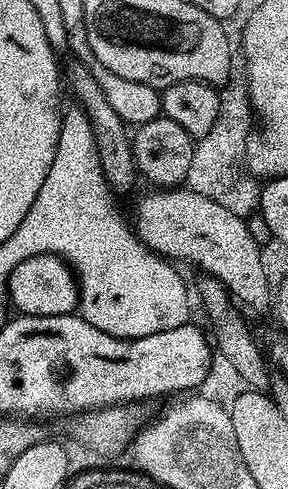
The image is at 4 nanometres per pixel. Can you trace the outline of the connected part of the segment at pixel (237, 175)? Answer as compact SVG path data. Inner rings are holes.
M235 72L220 89L219 113L210 133L194 143L190 169L187 170L184 183L193 193L203 194L204 197L219 202L244 220L254 215L261 204L260 181L241 169L246 142L253 132L252 124L254 127L255 113L250 102L248 79L242 73Z

